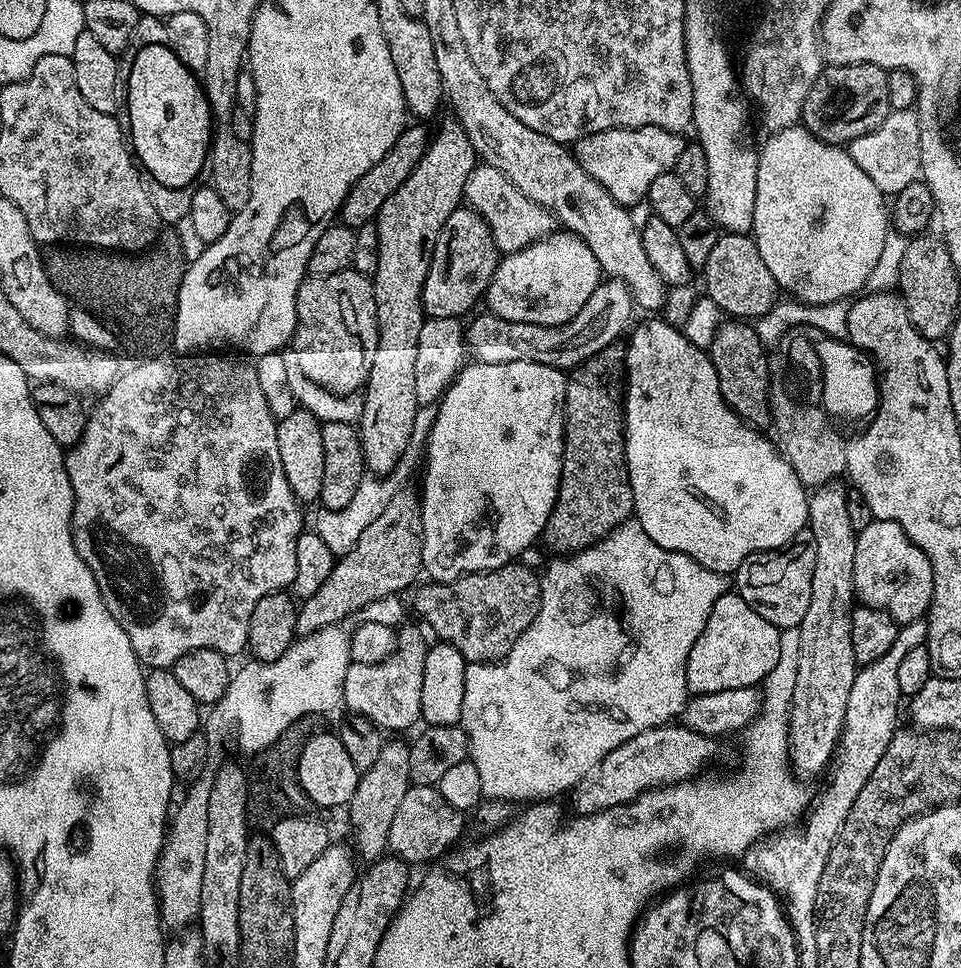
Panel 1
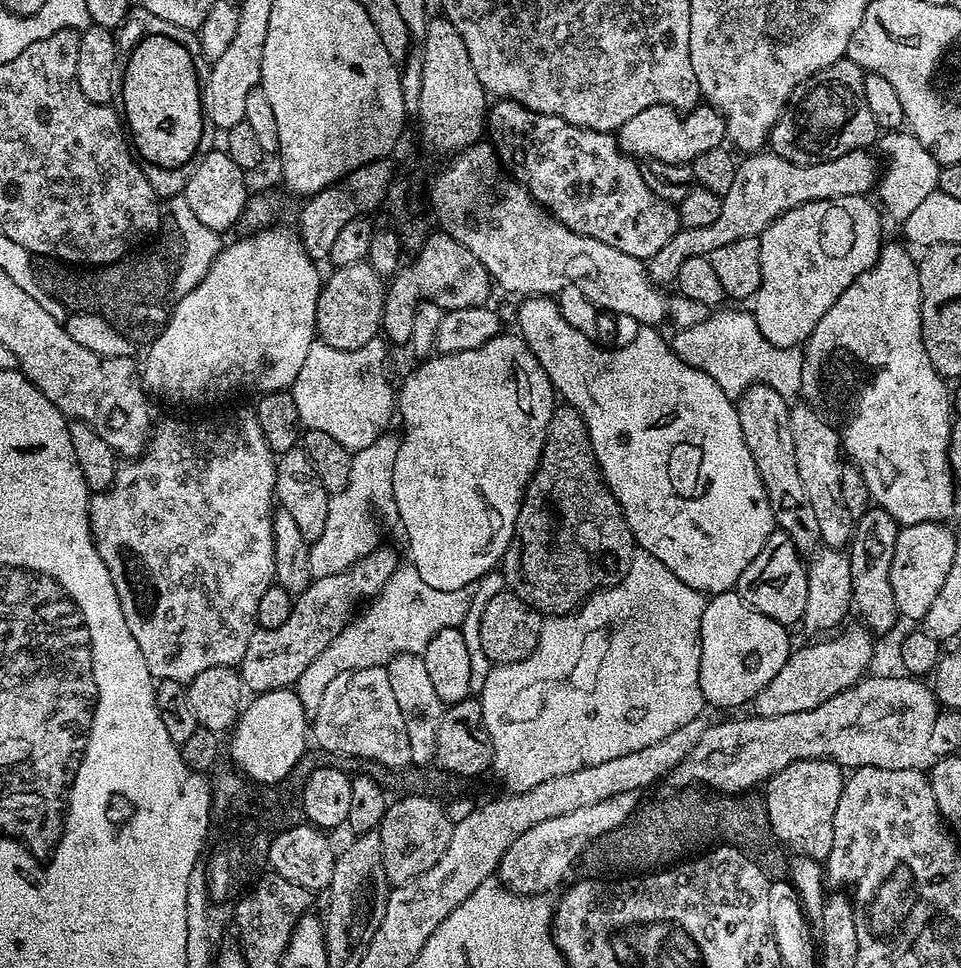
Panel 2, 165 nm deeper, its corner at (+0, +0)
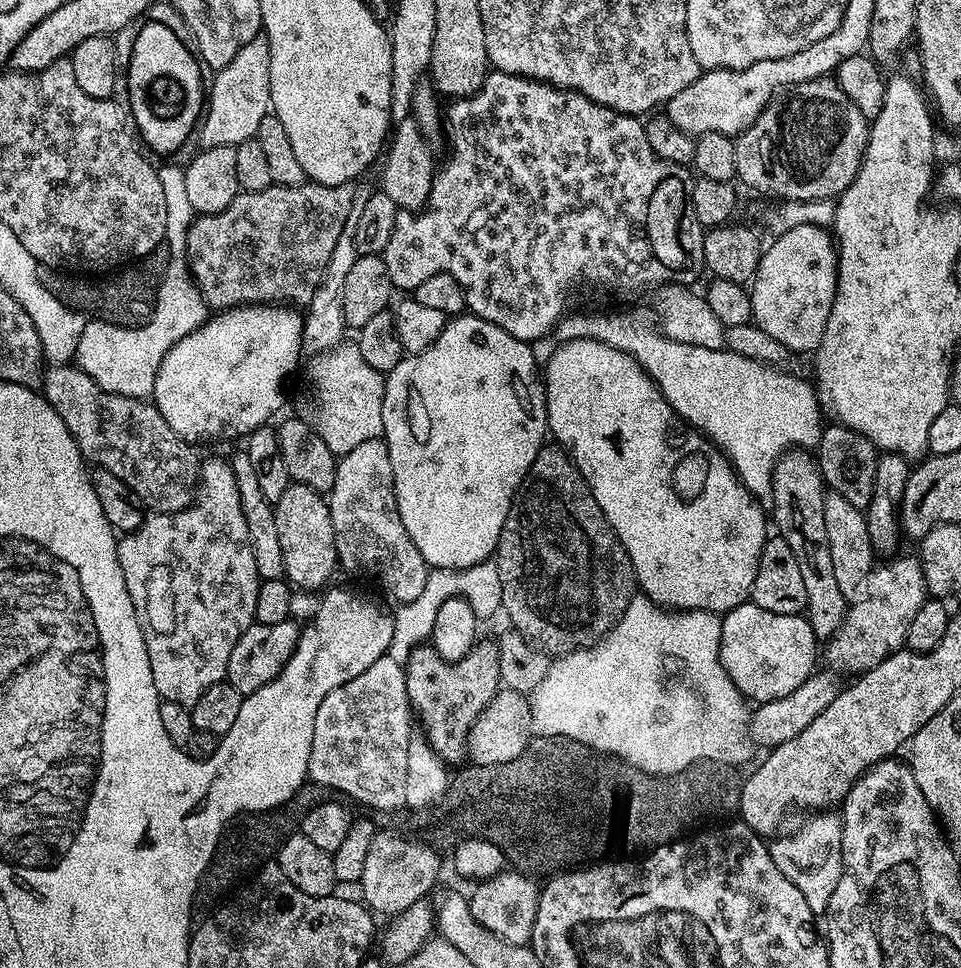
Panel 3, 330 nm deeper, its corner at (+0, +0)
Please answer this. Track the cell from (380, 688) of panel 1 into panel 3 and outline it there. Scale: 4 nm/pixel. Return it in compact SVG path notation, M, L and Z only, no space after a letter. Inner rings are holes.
M383 656L378 658L378 662L374 662L374 666L362 670L362 674L358 674L354 678L350 678L350 682L346 682L342 686L338 686L334 690L330 690L330 694L326 694L326 698L322 698L322 706L318 706L318 715L314 717L314 738L310 746L310 758L308 759L307 779L314 784L321 784L324 788L331 788L333 793L349 796L352 800L357 800L360 804L365 804L368 808L377 808L377 813L403 809L406 805L406 754L408 747L414 735L414 713L412 705L408 702L406 694L406 678L404 677L404 665L394 662L392 656Z

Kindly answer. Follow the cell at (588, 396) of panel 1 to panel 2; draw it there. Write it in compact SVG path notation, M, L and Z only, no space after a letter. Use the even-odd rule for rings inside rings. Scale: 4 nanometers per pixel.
M565 403L553 407L540 461L536 467L535 474L530 478L528 489L524 491L524 500L520 503L514 534L510 538L508 549L504 552L502 569L504 568L504 580L508 583L505 584L507 591L514 593L518 598L522 598L522 602L526 602L535 612L541 613L545 617L565 616L567 612L576 611L592 593L599 592L601 588L613 588L622 578L626 578L626 570L630 570L630 562L634 562L637 551L638 545L636 539L632 537L632 531L626 522L622 506L614 498L614 494L604 481L604 476L600 473L600 467L594 454L594 446L590 442L590 430L586 430L586 422L582 418L582 414L578 414L576 408L571 408Z

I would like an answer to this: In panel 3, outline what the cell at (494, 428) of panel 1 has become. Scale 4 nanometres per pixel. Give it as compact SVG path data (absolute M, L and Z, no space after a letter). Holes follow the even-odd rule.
M471 314L453 316L444 325L438 338L421 353L405 355L404 359L386 374L385 392L382 398L382 438L388 443L390 450L390 466L392 482L396 490L398 514L402 518L402 526L406 526L406 534L418 546L418 554L433 568L469 568L489 559L496 551L496 543L502 534L502 526L508 517L512 499L516 497L524 475L530 470L534 458L545 447L548 431L548 401L544 398L544 386L541 373L536 372L538 361L532 353L532 344L526 340L514 338L514 334L506 334L498 326L486 322Z

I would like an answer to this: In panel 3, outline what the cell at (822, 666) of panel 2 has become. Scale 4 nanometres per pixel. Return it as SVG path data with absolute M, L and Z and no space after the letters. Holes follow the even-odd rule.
M915 555L899 556L892 558L897 558L897 560L892 560L889 564L882 565L881 568L879 565L875 569L874 584L876 580L876 589L873 592L872 589L865 591L864 595L849 607L842 626L832 635L831 640L827 641L829 664L827 667L829 669L835 670L837 673L863 674L870 671L874 666L878 666L878 662L882 662L887 656L893 656L907 645L910 622L914 619L914 614L918 614L918 610L922 610L924 601L929 599L930 593L919 559Z

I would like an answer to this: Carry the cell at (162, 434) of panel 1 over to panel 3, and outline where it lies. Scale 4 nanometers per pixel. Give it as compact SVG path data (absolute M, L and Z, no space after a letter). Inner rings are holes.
M205 459L200 465L198 487L192 503L181 512L153 511L151 514L145 515L140 528L136 528L132 532L125 532L119 537L116 549L118 550L118 562L122 566L122 578L126 578L126 590L130 594L130 602L136 611L140 629L144 631L146 654L150 658L150 674L154 674L156 693L160 695L161 700L178 702L178 706L191 710L194 702L198 702L198 698L202 698L202 694L206 690L210 690L210 686L221 683L227 677L230 650L234 650L234 642L238 642L238 638L254 623L256 618L254 602L258 598L261 579L258 574L258 566L254 564L250 530L246 526L246 514L242 514L242 498L238 494L238 482L234 478L231 463L227 459L208 461Z

